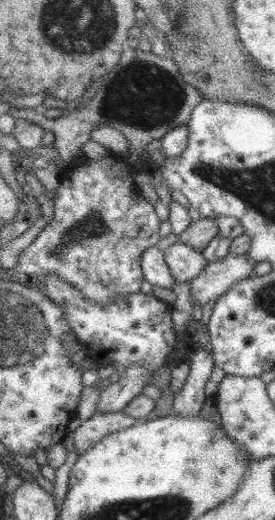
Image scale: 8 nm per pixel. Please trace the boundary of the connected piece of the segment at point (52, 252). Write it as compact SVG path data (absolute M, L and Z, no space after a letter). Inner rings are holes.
M110 155L100 160L80 160L79 157L69 167L62 168L60 185L54 193L54 218L38 234L30 246L20 253L16 275L44 276L58 272L62 279L76 285L82 295L98 305L106 305L118 297L141 290L143 272L142 254L161 239L162 221L156 215L152 202L147 199L136 201L139 192L132 179L131 163L125 158Z

